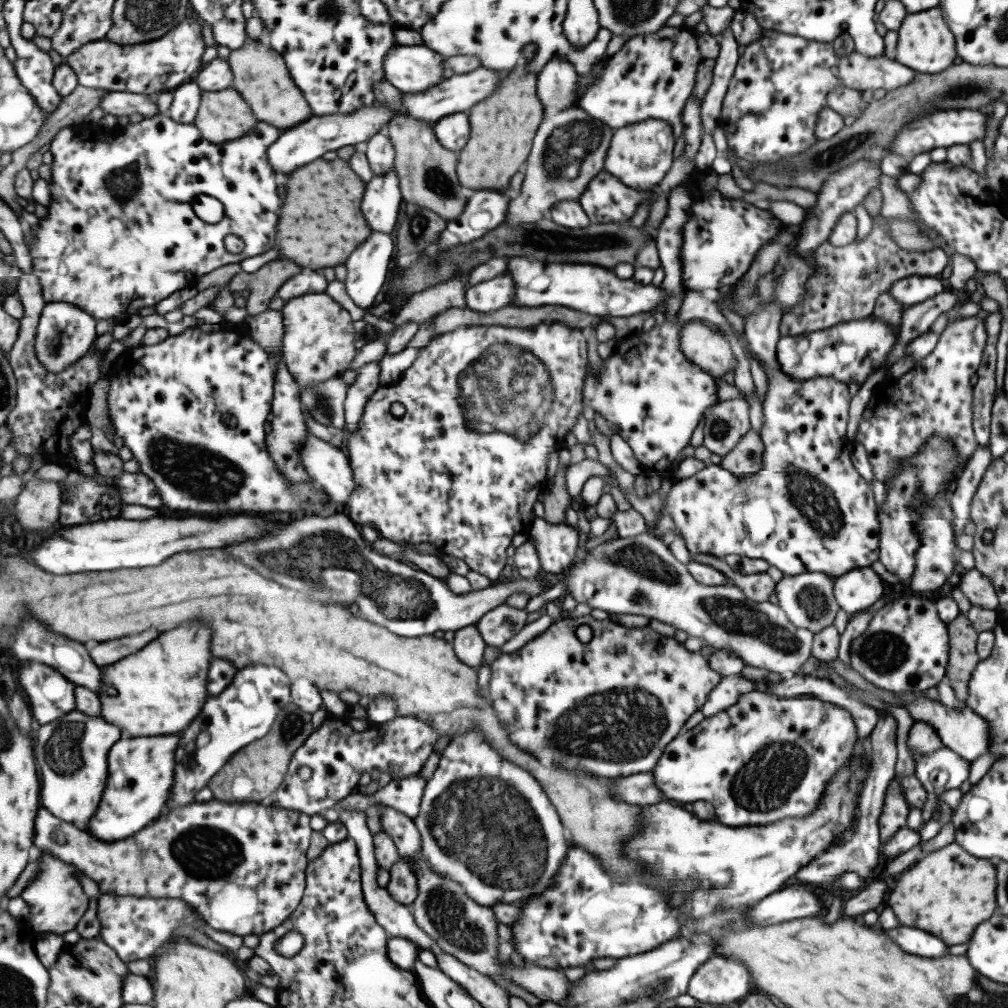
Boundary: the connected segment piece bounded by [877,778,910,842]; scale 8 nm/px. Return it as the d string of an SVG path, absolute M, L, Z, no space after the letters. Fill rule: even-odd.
M893 778L885 790L881 816L877 820L881 842L891 838L891 835L895 834L900 827L906 825L909 810L905 796L901 794L899 782Z

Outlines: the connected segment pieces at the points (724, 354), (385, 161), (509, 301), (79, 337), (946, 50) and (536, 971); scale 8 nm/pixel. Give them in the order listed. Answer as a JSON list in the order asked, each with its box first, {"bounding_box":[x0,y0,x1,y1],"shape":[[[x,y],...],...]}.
[{"bounding_box":[679,322,735,378],"shape":[[[698,322],[684,324],[679,333],[679,351],[693,364],[701,367],[712,377],[720,378],[730,368],[735,368],[735,358],[731,352],[729,343],[725,342],[725,336],[715,330],[709,329]]]},{"bounding_box":[364,132,396,175],"shape":[[[381,132],[372,136],[364,147],[375,175],[386,175],[388,172],[395,171],[396,148],[389,134]]]},{"bounding_box":[466,272,515,312],"shape":[[[508,272],[481,284],[471,287],[466,291],[470,310],[476,312],[494,312],[513,305],[515,297],[515,282]]]},{"bounding_box":[36,302,97,373],"shape":[[[53,302],[45,306],[44,313],[40,317],[40,325],[36,337],[37,357],[45,365],[47,370],[54,373],[62,373],[68,366],[75,365],[93,350],[97,334],[97,320],[80,307],[67,302]]]},{"bounding_box":[893,7,956,73],"shape":[[[938,7],[906,14],[896,34],[896,49],[893,58],[915,73],[941,73],[952,64],[956,56],[954,36],[945,24]]]},{"bounding_box":[510,962,568,1003],"shape":[[[527,962],[524,969],[511,963],[510,972],[510,978],[515,984],[522,986],[541,1001],[560,1003],[566,997],[568,980],[561,971],[539,968]]]}]

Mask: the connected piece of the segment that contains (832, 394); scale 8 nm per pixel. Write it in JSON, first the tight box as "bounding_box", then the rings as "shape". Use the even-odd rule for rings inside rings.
{"bounding_box":[645,302,879,577],"shape":[[[769,302],[769,304],[760,304],[757,306],[757,310],[753,310],[753,314],[749,314],[745,320],[743,320],[743,333],[745,336],[745,339],[747,340],[747,343],[749,344],[749,350],[753,352],[757,356],[757,359],[761,359],[765,363],[765,374],[766,374],[766,380],[768,382],[767,390],[764,392],[764,399],[763,402],[761,402],[762,411],[763,414],[763,422],[760,429],[760,432],[758,435],[760,436],[762,445],[764,446],[764,449],[762,450],[762,467],[756,472],[756,474],[750,474],[750,476],[742,476],[742,478],[737,478],[736,476],[733,476],[728,470],[725,470],[721,468],[718,464],[713,464],[706,462],[705,468],[702,468],[699,470],[699,472],[695,472],[693,476],[690,476],[689,478],[679,479],[674,478],[672,480],[672,485],[667,489],[666,495],[662,498],[662,515],[659,515],[656,518],[656,525],[653,528],[646,528],[645,532],[649,533],[649,535],[652,534],[663,534],[663,536],[658,538],[661,538],[662,540],[673,538],[673,536],[680,536],[683,539],[685,548],[687,548],[687,551],[690,554],[695,553],[701,553],[705,555],[712,555],[713,557],[716,557],[717,559],[723,559],[727,557],[727,555],[736,555],[741,557],[746,557],[749,559],[760,559],[761,561],[765,561],[766,563],[770,564],[771,566],[775,566],[777,570],[780,570],[782,574],[784,575],[791,575],[795,576],[798,574],[803,573],[812,573],[812,572],[820,572],[825,573],[826,575],[829,575],[830,577],[837,577],[841,574],[845,574],[846,572],[849,572],[853,569],[860,569],[863,567],[869,567],[871,562],[878,560],[878,542],[879,542],[879,535],[878,535],[878,522],[877,522],[877,513],[876,513],[876,502],[874,501],[873,493],[871,492],[870,485],[865,482],[865,480],[855,471],[855,468],[853,467],[853,464],[851,463],[851,451],[853,450],[854,442],[850,442],[848,438],[845,436],[846,433],[846,426],[848,422],[848,404],[850,401],[851,396],[847,392],[847,384],[843,384],[842,382],[839,382],[835,378],[831,377],[815,377],[810,378],[809,380],[793,380],[792,378],[789,378],[787,375],[783,374],[780,371],[779,363],[776,361],[775,357],[775,350],[777,346],[777,342],[779,341],[780,334],[779,334],[779,324],[780,324],[780,317],[782,316],[781,312],[779,312],[778,308],[778,302]]]}

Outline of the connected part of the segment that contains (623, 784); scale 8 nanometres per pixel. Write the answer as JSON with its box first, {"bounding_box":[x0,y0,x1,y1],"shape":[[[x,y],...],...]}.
{"bounding_box":[615,773,663,806],"shape":[[[651,773],[631,774],[629,778],[617,778],[615,782],[615,798],[627,804],[643,806],[645,804],[657,804],[663,801],[663,794],[653,786]]]}

